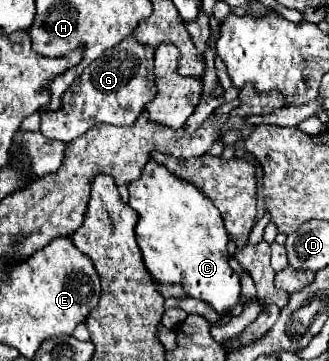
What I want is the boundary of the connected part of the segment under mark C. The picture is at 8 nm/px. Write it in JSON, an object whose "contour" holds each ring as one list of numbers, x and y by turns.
{"contour":[[149,161,141,177,127,189,129,205,139,213,137,245,153,279,181,285,187,295,209,303,219,317,231,313,241,303,241,285,239,275,229,267,229,237,217,207,197,187,177,179,155,161]]}

